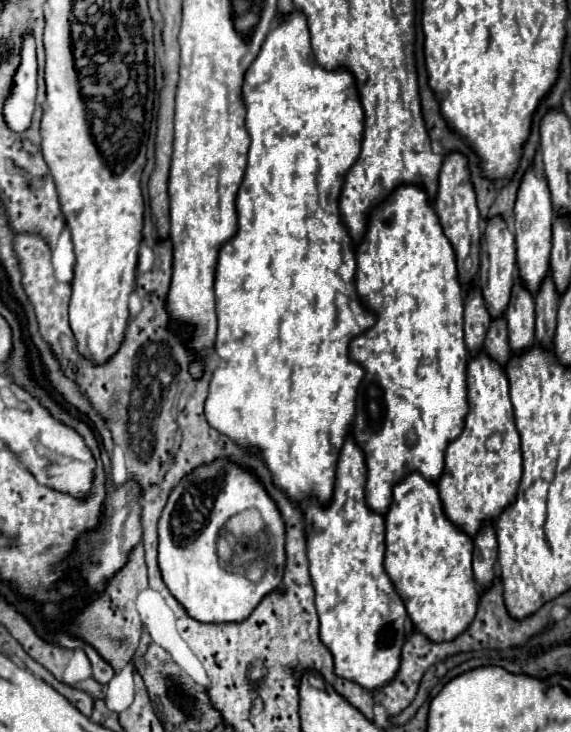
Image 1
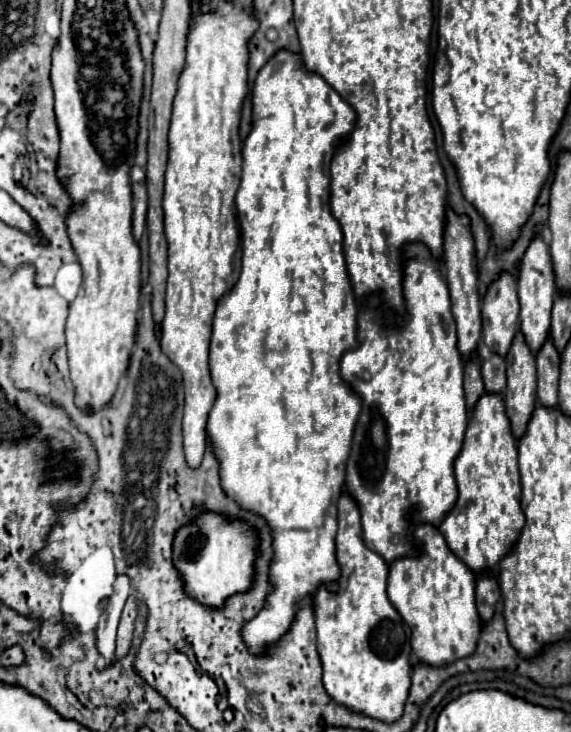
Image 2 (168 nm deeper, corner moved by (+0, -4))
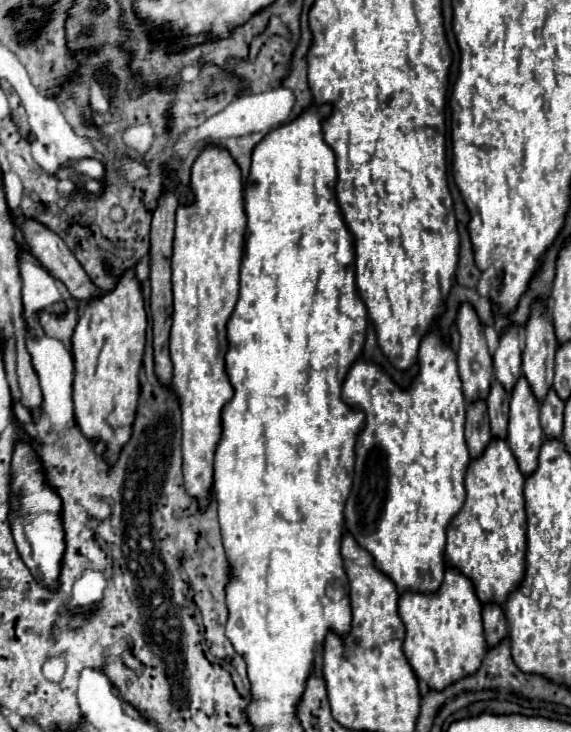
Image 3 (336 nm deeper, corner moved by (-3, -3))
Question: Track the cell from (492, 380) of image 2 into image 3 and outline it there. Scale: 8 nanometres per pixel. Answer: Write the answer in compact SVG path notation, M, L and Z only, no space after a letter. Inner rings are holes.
M494 382L490 396L486 400L488 406L488 416L490 416L490 426L492 426L492 436L494 438L506 438L508 432L508 406L510 406L510 396L508 392Z

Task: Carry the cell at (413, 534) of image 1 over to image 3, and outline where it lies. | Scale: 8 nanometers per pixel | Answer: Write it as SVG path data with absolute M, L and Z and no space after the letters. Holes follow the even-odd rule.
M446 570L444 582L434 594L406 592L400 596L398 612L406 628L404 656L414 674L426 682L430 690L444 690L456 678L474 674L486 654L482 630L482 604L476 598L472 582L456 570Z

